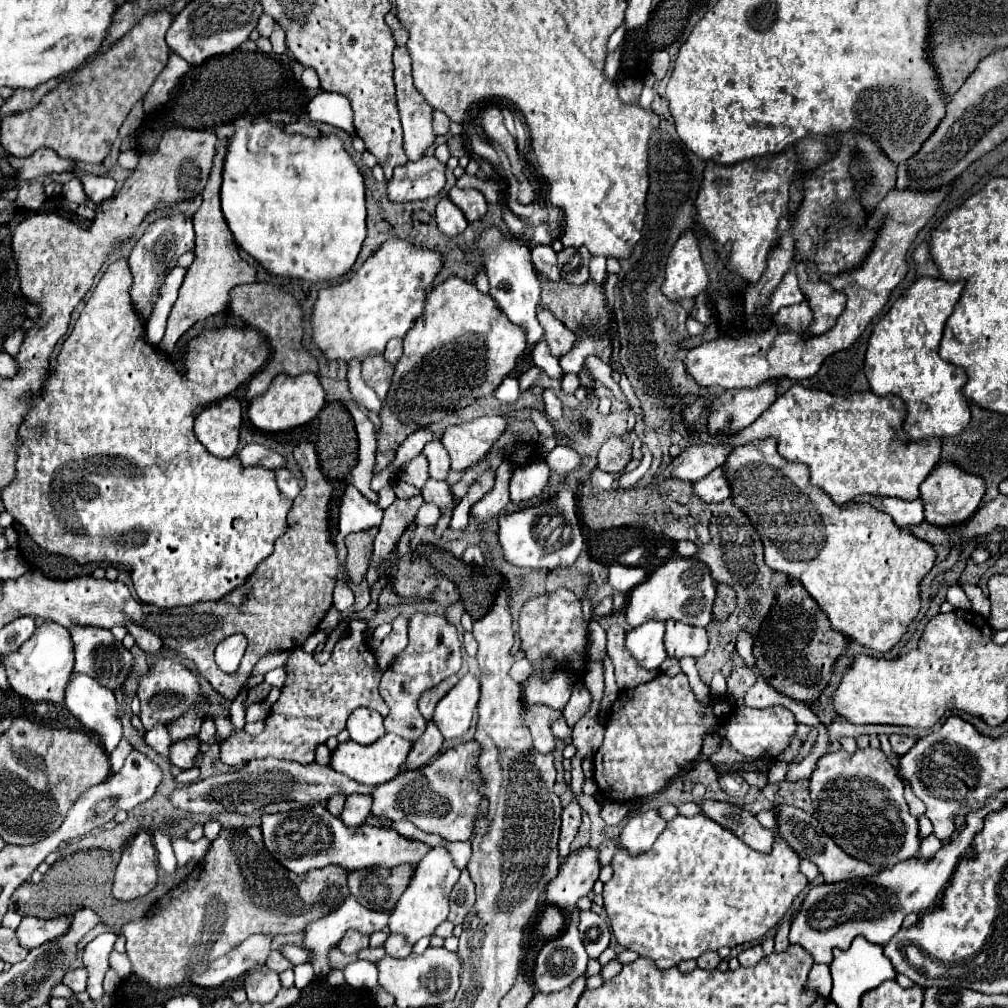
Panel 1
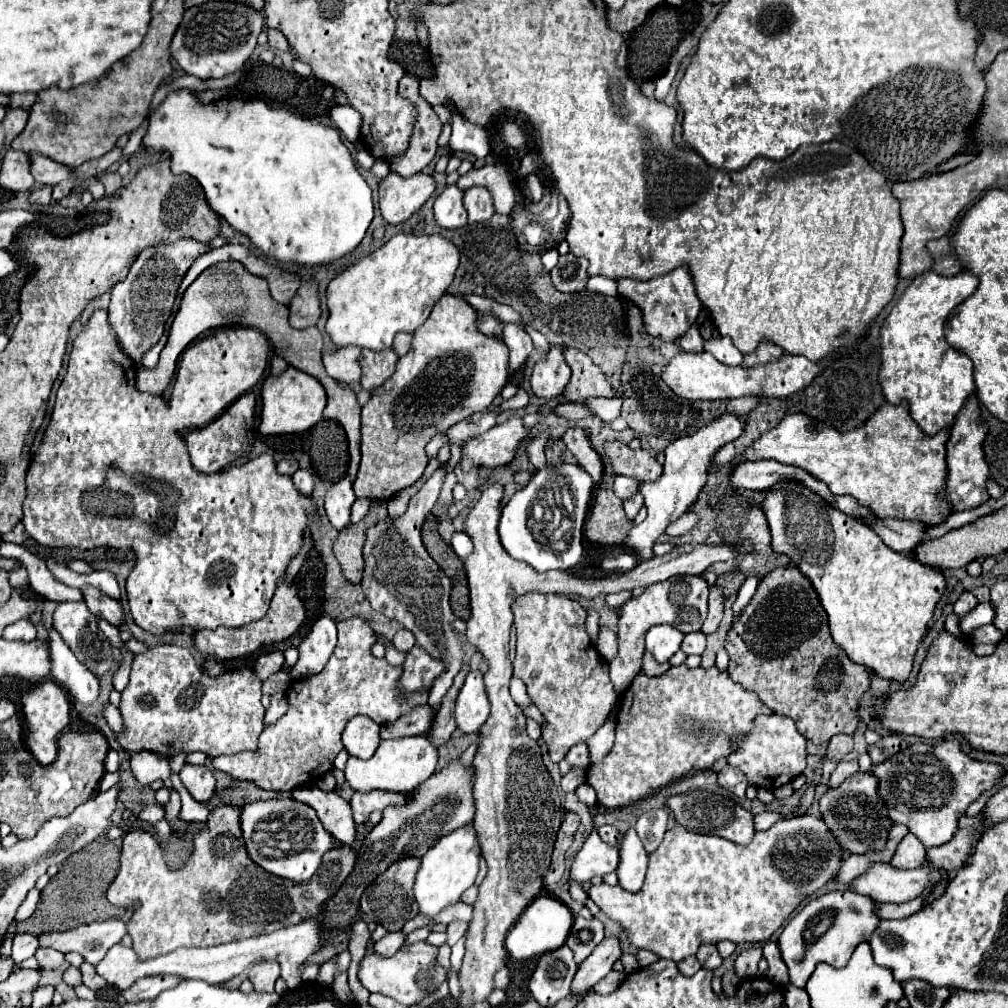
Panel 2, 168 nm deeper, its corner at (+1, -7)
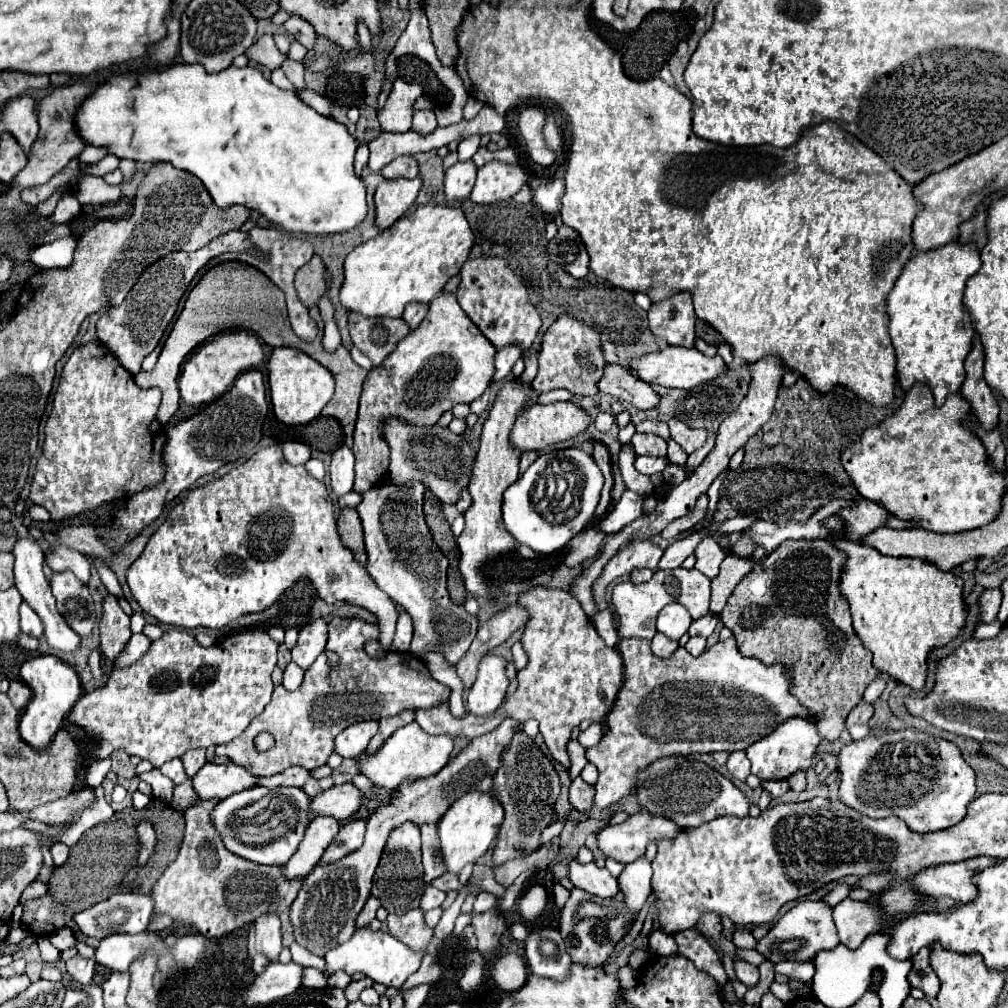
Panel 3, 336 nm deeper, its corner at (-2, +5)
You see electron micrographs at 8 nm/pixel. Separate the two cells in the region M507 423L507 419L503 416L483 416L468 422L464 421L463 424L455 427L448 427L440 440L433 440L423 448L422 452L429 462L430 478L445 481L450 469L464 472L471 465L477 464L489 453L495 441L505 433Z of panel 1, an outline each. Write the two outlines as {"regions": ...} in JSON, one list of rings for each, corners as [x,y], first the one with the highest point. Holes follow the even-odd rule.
{"regions":[[[[483,416],[448,427],[440,437],[450,457],[450,469],[464,472],[484,459],[495,441],[505,433],[507,419],[503,416]]],[[[433,440],[423,448],[429,462],[430,478],[445,481],[450,470],[450,457],[440,440]]]]}

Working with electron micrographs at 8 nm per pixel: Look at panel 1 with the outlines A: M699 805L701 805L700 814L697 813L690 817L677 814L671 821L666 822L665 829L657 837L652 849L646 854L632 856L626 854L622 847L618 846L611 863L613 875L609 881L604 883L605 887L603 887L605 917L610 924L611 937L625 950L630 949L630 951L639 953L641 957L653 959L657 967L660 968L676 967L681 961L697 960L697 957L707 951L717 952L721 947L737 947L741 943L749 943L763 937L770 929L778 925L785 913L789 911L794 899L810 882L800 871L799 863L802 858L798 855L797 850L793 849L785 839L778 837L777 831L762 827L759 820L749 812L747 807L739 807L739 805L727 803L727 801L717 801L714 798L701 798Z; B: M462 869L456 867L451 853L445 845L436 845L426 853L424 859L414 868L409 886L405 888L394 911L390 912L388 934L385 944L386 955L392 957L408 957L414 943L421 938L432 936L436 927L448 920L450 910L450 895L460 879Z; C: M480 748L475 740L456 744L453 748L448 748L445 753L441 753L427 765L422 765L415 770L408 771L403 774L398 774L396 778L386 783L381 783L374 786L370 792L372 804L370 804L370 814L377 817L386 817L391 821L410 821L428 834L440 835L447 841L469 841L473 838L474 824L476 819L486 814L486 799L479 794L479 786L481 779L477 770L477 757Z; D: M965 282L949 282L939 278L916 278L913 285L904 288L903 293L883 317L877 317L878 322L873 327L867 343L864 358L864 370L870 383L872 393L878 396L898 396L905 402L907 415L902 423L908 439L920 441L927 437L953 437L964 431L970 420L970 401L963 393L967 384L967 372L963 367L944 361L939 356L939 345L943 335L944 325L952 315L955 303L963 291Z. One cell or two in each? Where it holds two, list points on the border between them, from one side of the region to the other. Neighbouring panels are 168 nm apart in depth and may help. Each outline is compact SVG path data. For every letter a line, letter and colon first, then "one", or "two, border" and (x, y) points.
A: two, border (699, 814), (711, 818), (760, 852), (769, 852), (777, 835)
B: two, border (390, 933), (399, 933), (413, 944)
C: one
D: one

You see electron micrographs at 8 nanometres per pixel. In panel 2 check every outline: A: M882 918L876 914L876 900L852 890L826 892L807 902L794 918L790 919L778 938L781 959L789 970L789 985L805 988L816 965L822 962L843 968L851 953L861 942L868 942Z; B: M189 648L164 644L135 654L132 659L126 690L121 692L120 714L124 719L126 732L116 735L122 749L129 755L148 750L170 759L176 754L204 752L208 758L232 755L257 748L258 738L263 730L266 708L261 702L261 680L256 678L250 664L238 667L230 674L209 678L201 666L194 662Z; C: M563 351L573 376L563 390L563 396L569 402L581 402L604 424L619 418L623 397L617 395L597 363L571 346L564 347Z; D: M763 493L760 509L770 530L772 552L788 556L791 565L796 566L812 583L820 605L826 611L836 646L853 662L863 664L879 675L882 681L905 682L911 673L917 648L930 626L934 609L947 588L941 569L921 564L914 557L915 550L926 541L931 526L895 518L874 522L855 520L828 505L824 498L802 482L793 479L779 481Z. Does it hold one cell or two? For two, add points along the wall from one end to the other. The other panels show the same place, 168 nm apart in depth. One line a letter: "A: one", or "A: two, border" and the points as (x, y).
A: one
B: one
C: two, border (617, 395), (611, 397), (593, 396), (580, 401)
D: two, border (867, 521), (871, 529), (887, 547), (913, 555)

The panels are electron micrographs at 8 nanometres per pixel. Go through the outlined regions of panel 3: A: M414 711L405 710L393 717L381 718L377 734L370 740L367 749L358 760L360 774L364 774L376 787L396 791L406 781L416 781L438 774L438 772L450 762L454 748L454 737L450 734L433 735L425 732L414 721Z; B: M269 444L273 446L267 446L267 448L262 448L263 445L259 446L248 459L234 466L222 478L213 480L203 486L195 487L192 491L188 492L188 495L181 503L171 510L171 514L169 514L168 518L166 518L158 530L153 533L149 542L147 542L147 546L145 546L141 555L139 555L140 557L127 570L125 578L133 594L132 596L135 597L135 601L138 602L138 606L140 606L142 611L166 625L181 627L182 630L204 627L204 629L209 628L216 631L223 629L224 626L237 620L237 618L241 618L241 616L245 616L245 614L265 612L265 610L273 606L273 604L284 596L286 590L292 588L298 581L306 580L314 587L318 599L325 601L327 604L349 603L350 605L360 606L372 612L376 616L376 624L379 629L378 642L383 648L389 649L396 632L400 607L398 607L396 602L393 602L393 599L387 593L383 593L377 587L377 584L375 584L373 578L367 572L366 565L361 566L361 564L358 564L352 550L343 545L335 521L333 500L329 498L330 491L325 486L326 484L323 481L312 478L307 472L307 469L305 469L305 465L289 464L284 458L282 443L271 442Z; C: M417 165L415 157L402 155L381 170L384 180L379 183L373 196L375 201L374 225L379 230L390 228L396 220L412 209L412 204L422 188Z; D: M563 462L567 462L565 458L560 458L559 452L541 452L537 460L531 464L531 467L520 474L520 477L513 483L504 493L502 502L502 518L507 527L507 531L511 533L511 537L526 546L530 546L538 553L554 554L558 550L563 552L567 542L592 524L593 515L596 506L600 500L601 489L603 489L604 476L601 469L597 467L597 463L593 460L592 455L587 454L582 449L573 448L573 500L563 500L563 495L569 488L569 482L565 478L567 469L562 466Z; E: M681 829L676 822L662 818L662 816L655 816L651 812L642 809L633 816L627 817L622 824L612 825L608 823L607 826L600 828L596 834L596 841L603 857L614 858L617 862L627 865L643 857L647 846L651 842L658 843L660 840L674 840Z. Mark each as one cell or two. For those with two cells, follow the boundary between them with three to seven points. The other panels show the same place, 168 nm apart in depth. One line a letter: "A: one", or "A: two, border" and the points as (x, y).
A: two, border (413, 721), (399, 727), (373, 753), (364, 753)
B: one
C: two, border (417, 177), (400, 177), (384, 179)
D: one
E: one

